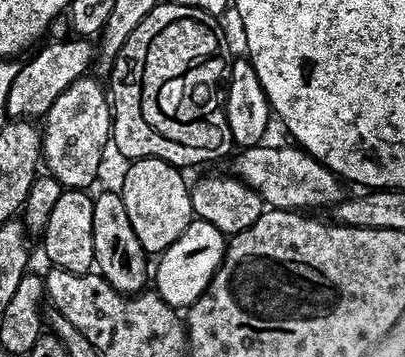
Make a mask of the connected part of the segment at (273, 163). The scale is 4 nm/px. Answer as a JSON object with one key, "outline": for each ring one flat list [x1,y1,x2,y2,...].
{"outline":[[260,143,258,145,249,145,240,148,234,154,235,169,234,176,253,191,257,191,257,195,262,199,264,206,272,209,293,209,296,211,313,211,317,205,328,205,333,207,343,200,345,196,344,182,335,176,334,171,329,167,325,167,316,157,311,157,307,152,294,144,287,145,267,145,268,143]]}

